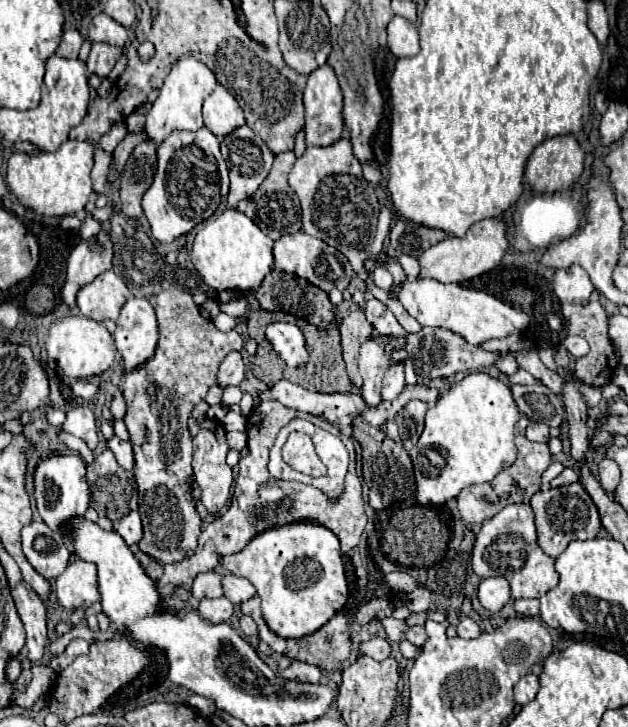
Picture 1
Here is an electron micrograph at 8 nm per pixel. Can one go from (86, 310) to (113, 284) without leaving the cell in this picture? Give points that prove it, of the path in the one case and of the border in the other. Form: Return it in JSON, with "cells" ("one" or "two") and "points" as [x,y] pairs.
{"cells":"one","points":[[97,295]]}

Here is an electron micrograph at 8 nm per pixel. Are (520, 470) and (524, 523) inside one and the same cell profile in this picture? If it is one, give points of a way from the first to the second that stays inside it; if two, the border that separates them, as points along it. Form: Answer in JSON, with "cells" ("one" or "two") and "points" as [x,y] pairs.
{"cells":"two","points":[[478,526],[481,526],[492,516],[495,516],[508,504],[529,504]]}

